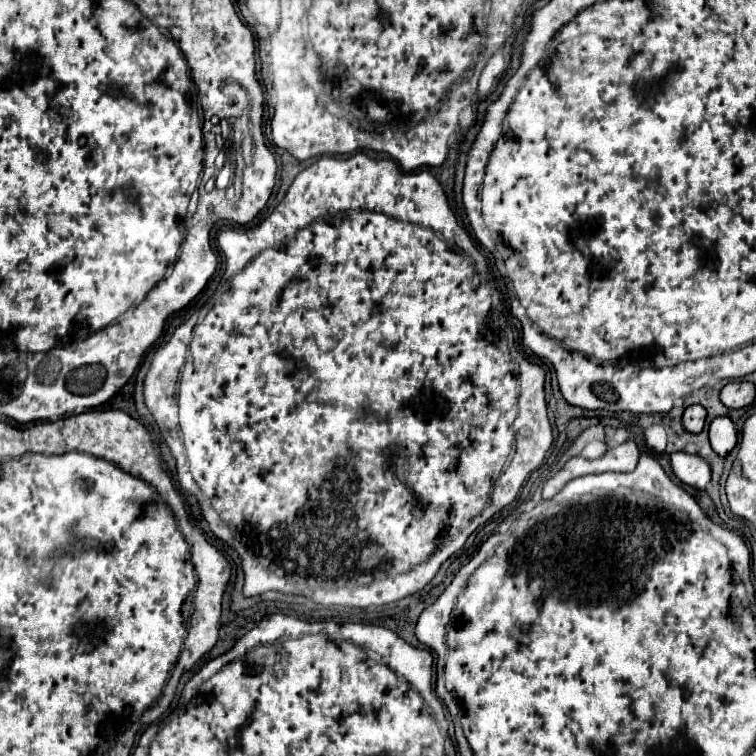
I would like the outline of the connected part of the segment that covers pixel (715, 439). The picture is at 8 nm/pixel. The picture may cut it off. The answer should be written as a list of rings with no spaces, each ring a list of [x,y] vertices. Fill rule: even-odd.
[[[718,417],[710,423],[710,443],[718,457],[726,457],[736,445],[736,429],[728,417]]]

